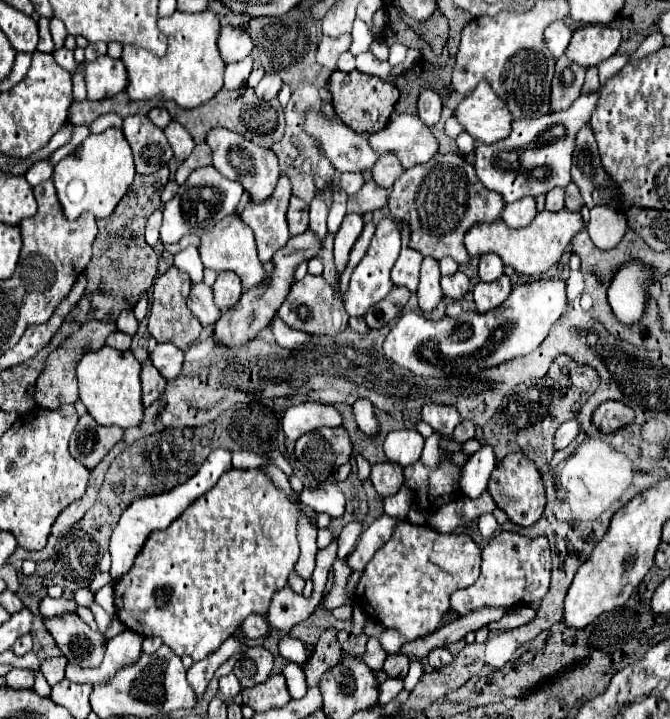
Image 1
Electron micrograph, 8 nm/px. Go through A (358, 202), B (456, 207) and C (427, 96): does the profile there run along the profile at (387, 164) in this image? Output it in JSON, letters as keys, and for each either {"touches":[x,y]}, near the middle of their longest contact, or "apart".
{"A":{"touches":[379,184]},"B":{"touches":[396,180]},"C":"apart"}

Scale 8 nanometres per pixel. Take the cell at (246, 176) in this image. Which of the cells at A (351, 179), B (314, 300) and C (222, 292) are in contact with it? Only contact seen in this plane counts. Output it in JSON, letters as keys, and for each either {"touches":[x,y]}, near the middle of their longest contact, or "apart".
{"A":"apart","B":"apart","C":"apart"}

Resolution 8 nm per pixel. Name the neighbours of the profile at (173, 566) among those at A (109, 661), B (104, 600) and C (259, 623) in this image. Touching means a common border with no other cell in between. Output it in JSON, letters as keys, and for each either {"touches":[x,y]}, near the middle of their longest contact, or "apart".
{"A":{"touches":[135,632]},"B":{"touches":[113,598]},"C":{"touches":[252,614]}}

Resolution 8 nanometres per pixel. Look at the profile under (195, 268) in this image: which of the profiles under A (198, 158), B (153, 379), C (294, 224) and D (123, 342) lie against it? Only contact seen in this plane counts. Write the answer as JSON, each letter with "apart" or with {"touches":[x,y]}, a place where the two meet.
{"A":"apart","B":"apart","C":"apart","D":"apart"}

